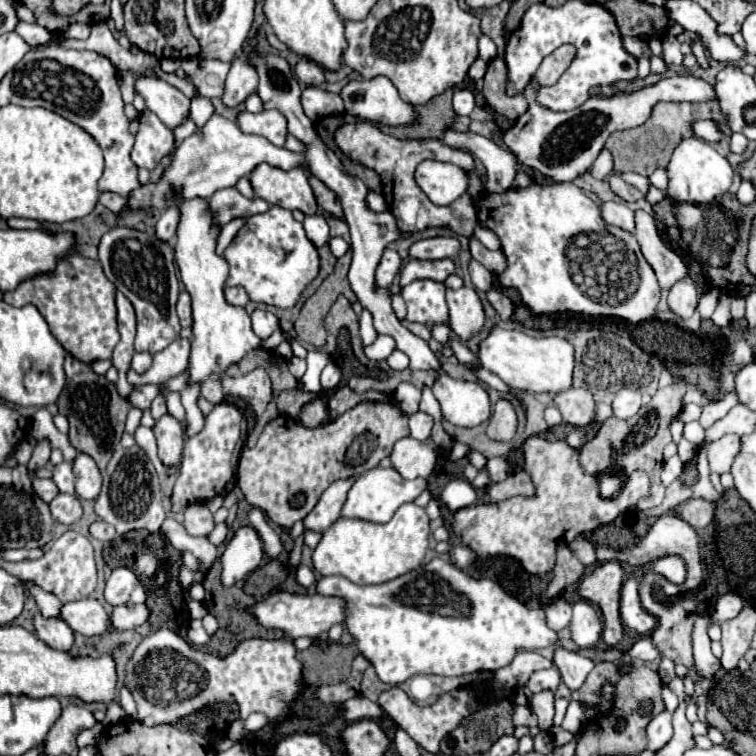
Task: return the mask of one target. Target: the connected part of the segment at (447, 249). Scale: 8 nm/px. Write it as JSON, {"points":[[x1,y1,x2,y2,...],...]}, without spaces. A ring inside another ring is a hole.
{"points":[[433,237,415,241,409,249,413,259,453,259,461,251,461,243,455,237]]}

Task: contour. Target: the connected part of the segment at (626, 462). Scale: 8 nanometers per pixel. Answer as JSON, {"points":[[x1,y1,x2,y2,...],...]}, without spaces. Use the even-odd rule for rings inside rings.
{"points":[[677,381,673,385,659,389,653,395,653,399,647,405,643,405,631,419,609,417,601,425,597,437,579,449,579,463,583,471,593,475,593,473,603,473,611,469,621,469,625,475,631,475,633,471,641,469,651,479,659,479,659,471,663,463,663,447,671,441,669,425,683,407,685,391,687,391,687,383]]}

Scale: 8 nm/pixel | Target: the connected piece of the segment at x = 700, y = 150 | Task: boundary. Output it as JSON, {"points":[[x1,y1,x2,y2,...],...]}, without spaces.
{"points":[[689,137,683,139,677,149,673,151,673,157,667,165,667,177,669,177,669,187,667,187,667,197,673,203,711,203,719,195,727,193,731,183,733,183,733,167,727,161,727,157,719,155,707,141]]}

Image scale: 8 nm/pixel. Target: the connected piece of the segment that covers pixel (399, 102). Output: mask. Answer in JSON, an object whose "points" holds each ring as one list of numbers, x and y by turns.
{"points":[[379,75,373,79,349,81,339,91,345,111,357,119,383,123,383,125,405,125,417,119,411,103,405,103,393,83]]}

